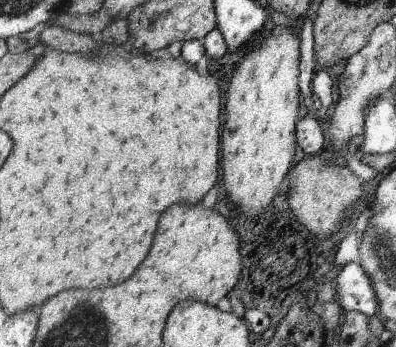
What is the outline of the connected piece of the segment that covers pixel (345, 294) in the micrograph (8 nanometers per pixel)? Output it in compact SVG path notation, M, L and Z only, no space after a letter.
M344 264L335 282L336 296L343 311L359 311L368 317L377 312L377 299L370 278L360 264Z

